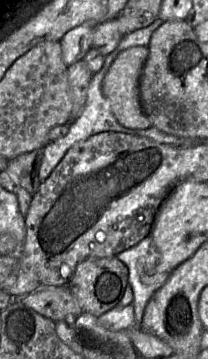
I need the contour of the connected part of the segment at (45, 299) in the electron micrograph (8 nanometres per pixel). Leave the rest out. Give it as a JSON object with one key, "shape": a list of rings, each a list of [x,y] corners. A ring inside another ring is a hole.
{"shape":[[[67,285],[38,289],[34,292],[20,297],[18,300],[24,305],[35,310],[42,316],[55,322],[63,320],[67,316],[79,316],[81,314],[84,314]]]}

